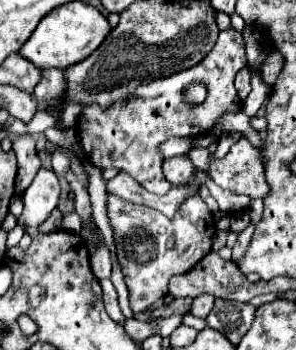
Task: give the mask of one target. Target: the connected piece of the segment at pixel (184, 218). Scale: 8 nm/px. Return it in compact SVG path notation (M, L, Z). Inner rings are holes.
M106 194L106 214L114 232L116 258L130 292L130 308L134 312L144 312L154 302L162 300L168 294L170 278L186 274L186 270L192 270L212 250L216 222L198 194L190 196L188 202L176 210L174 218L154 208Z

